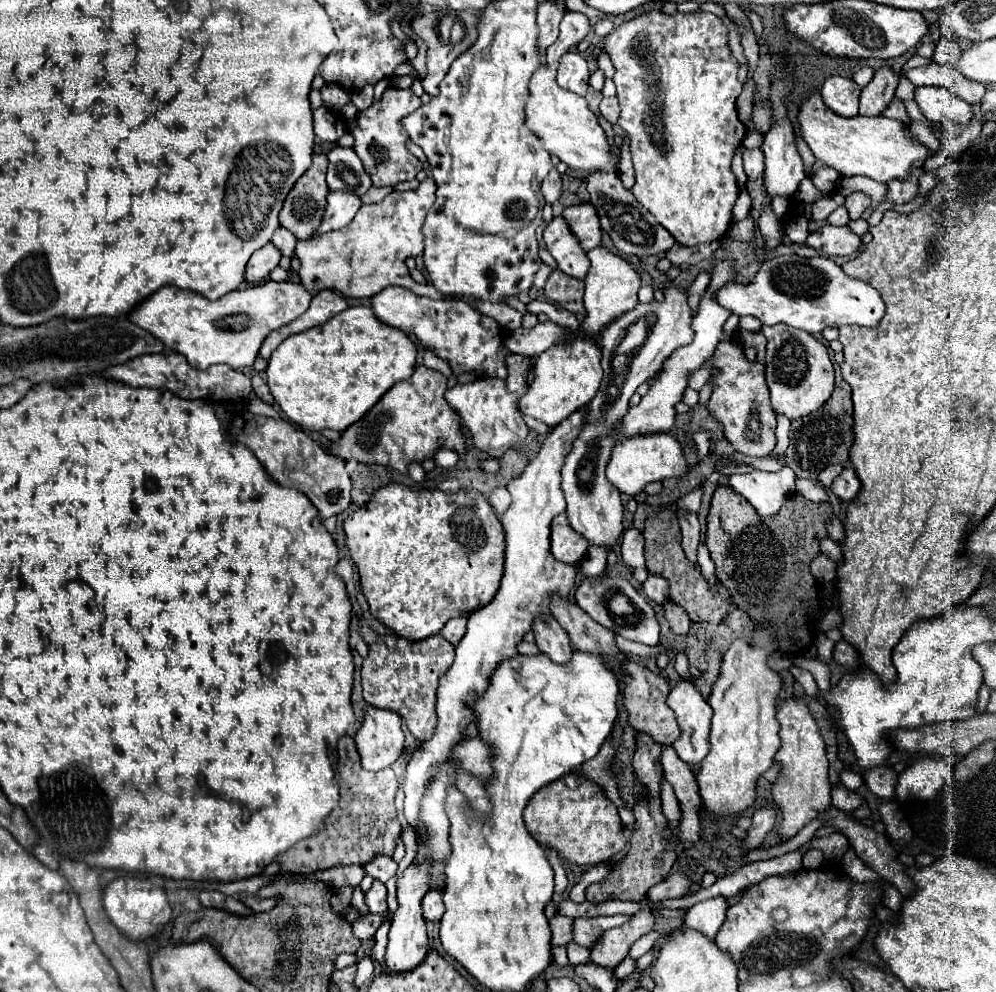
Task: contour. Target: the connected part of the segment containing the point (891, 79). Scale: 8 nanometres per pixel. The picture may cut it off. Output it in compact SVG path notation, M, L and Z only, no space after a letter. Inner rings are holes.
M889 67L879 69L871 79L871 83L861 91L859 115L865 115L865 117L881 115L893 101L897 83L899 83L897 73L893 73Z

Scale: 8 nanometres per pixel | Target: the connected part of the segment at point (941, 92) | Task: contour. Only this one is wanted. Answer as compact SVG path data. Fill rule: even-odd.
M917 87L915 103L931 123L967 125L973 119L971 105L945 87Z

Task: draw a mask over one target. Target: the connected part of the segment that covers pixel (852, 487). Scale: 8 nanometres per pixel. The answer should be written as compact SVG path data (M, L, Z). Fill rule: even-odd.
M845 467L845 469L841 471L841 475L833 481L831 491L833 491L839 499L851 501L851 499L855 499L855 495L859 493L859 487L861 487L861 485L859 485L859 479L857 479L853 467Z

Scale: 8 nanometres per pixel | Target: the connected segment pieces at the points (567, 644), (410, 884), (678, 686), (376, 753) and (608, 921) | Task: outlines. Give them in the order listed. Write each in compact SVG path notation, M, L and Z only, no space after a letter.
M537 615L533 621L535 643L555 663L569 663L573 657L573 645L565 629L555 621L553 615Z
M427 863L421 867L409 867L403 877L397 881L397 899L399 899L399 909L393 915L393 923L389 929L389 943L385 951L385 975L399 975L399 973L409 973L411 969L417 969L421 961L429 953L429 937L425 929L425 919L421 915L421 899L429 891L427 887Z
M679 679L667 695L667 705L675 711L677 721L683 729L679 741L673 743L673 749L681 761L701 761L707 755L707 737L711 727L711 707L703 701L701 693L685 679Z
M367 707L363 727L357 731L355 741L363 769L383 771L403 753L403 721L395 711Z
M629 915L581 917L581 919L575 919L575 925L573 925L573 941L591 949L595 945L595 941L599 939L601 933L605 933L607 929L613 929L613 927L623 925L625 921L629 921Z

